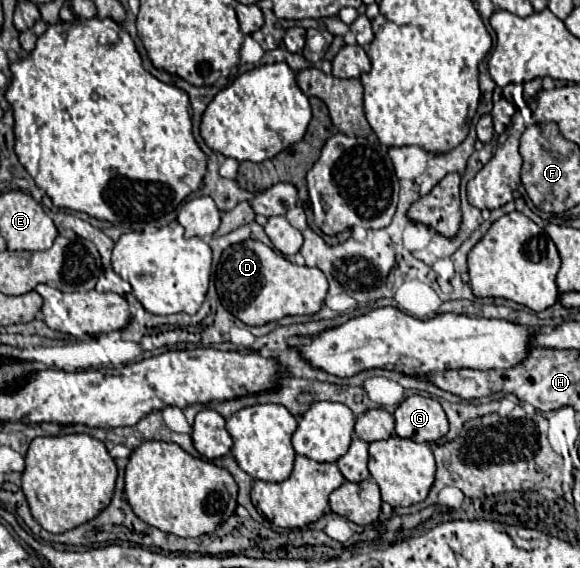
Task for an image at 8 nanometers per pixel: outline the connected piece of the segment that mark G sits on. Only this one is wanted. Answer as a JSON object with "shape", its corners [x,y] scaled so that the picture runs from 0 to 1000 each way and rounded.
{"shape":[[[707,695],[679,727],[683,766],[710,776],[755,776],[772,762],[772,738],[752,702]]]}

